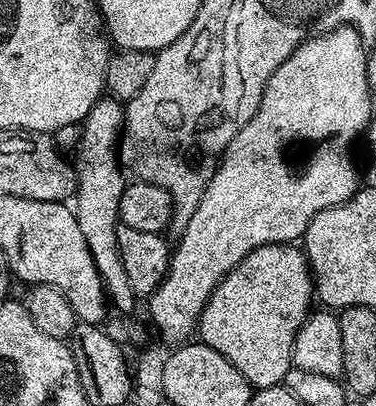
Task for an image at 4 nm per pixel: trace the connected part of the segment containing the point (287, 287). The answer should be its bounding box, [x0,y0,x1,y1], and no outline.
[198,243,314,389]

